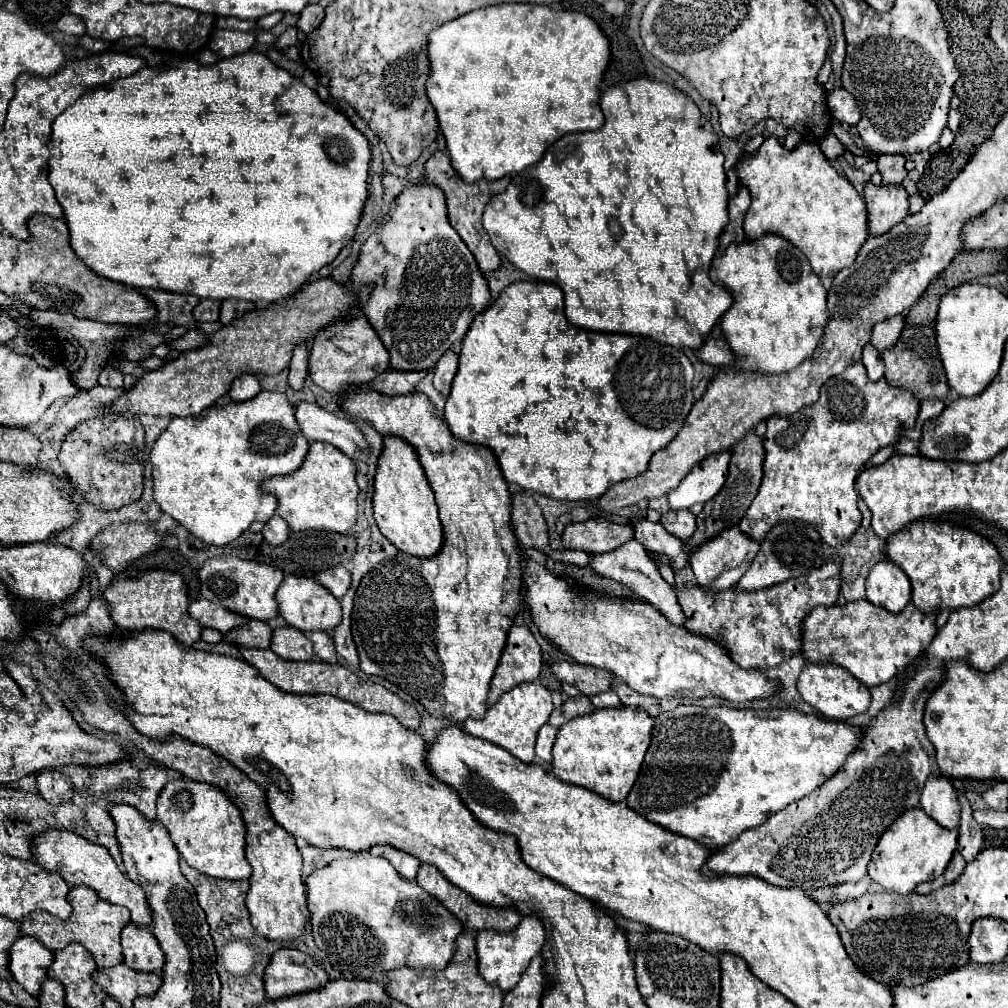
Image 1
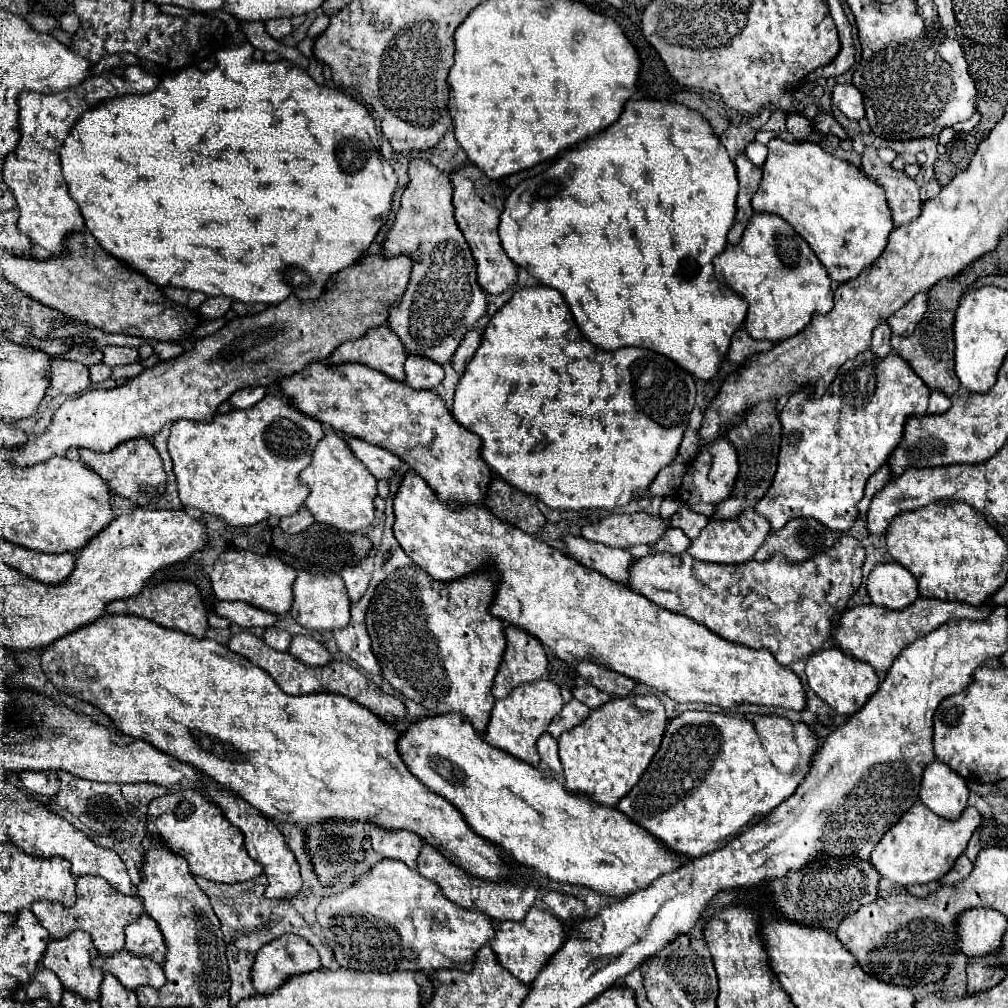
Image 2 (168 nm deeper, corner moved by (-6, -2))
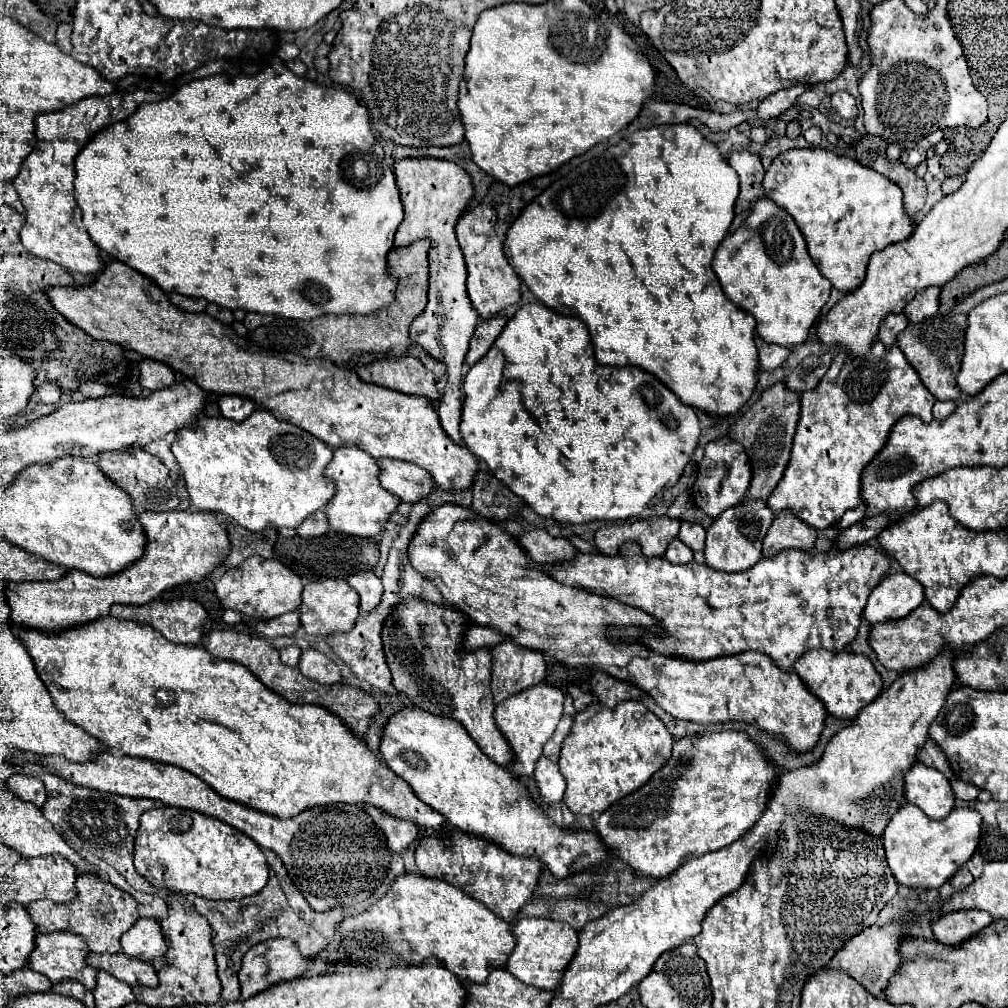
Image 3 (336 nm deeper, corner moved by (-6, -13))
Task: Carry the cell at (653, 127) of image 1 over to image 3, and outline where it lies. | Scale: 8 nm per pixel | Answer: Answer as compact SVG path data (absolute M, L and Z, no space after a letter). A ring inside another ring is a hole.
M690 123L682 125L670 124L640 129L622 139L618 145L610 147L598 161L580 165L570 177L556 181L548 189L544 189L534 201L530 201L520 215L514 219L506 233L504 255L516 275L528 285L528 289L548 307L558 313L566 313L578 317L586 323L590 331L590 339L594 345L594 353L600 365L634 365L648 373L654 373L662 383L666 383L682 403L692 405L694 409L702 409L710 415L726 415L736 413L752 395L756 377L758 377L758 351L754 345L754 327L756 321L750 313L738 309L730 299L724 297L724 291L712 271L712 259L726 237L730 223L734 219L734 203L738 199L738 175L722 159L718 147L704 139L704 135L694 129ZM582 201L594 201L594 218L588 217L588 209L582 207Z

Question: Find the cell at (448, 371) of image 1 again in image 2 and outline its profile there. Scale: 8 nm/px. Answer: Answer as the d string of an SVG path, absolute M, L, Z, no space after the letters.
M478 328L470 330L470 332L464 336L462 344L458 346L458 350L456 350L454 358L452 358L452 366L454 366L454 370L456 370L456 372L460 372L460 374L464 372L466 364L472 360L474 352L478 350L480 340L482 340L482 330L478 330Z

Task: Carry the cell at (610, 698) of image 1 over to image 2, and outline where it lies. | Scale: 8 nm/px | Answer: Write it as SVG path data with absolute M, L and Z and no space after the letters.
M588 684L588 686L578 686L578 688L574 688L572 694L574 694L576 700L580 700L582 704L586 704L588 708L598 708L600 704L606 704L608 700L612 700L612 696L604 694L602 690L598 690L598 688L590 686L590 684Z

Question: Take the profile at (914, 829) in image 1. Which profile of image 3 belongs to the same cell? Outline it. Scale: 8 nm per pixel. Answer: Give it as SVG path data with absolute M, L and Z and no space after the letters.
M906 803L890 819L884 831L884 851L888 867L900 885L912 889L938 889L946 883L976 851L982 817L974 809L956 807L946 819L932 821L916 805Z

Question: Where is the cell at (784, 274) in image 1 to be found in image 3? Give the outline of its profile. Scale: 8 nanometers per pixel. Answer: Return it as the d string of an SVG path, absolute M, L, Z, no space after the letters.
M758 199L750 217L732 235L726 235L714 255L712 269L726 297L754 315L756 333L766 343L782 347L794 347L808 339L832 289L810 259L794 219L770 199Z

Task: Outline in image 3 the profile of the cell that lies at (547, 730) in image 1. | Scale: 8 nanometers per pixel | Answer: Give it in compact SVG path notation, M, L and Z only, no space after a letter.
M542 755L536 763L534 777L538 781L540 795L542 795L544 803L560 803L562 801L566 783L564 783L564 777L562 777L562 773L554 761L550 761Z

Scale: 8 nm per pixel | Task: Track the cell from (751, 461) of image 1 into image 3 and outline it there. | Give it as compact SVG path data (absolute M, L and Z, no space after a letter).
M776 383L770 389L766 389L762 397L730 425L728 437L744 447L752 467L752 481L746 491L744 503L756 499L766 501L774 491L774 487L778 485L790 459L790 447L798 423L798 413L800 413L800 395L786 389L784 383Z

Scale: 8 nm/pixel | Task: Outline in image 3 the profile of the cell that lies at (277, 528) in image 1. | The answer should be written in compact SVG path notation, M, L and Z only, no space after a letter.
M316 511L314 515L310 515L298 529L296 535L298 537L320 537L328 531L328 519L324 515L324 511Z

